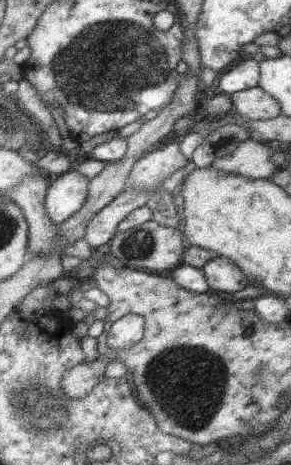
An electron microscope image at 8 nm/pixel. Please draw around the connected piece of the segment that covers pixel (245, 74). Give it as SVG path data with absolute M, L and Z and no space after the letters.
M245 56L220 72L217 86L223 93L234 93L258 86L260 72L258 62Z

